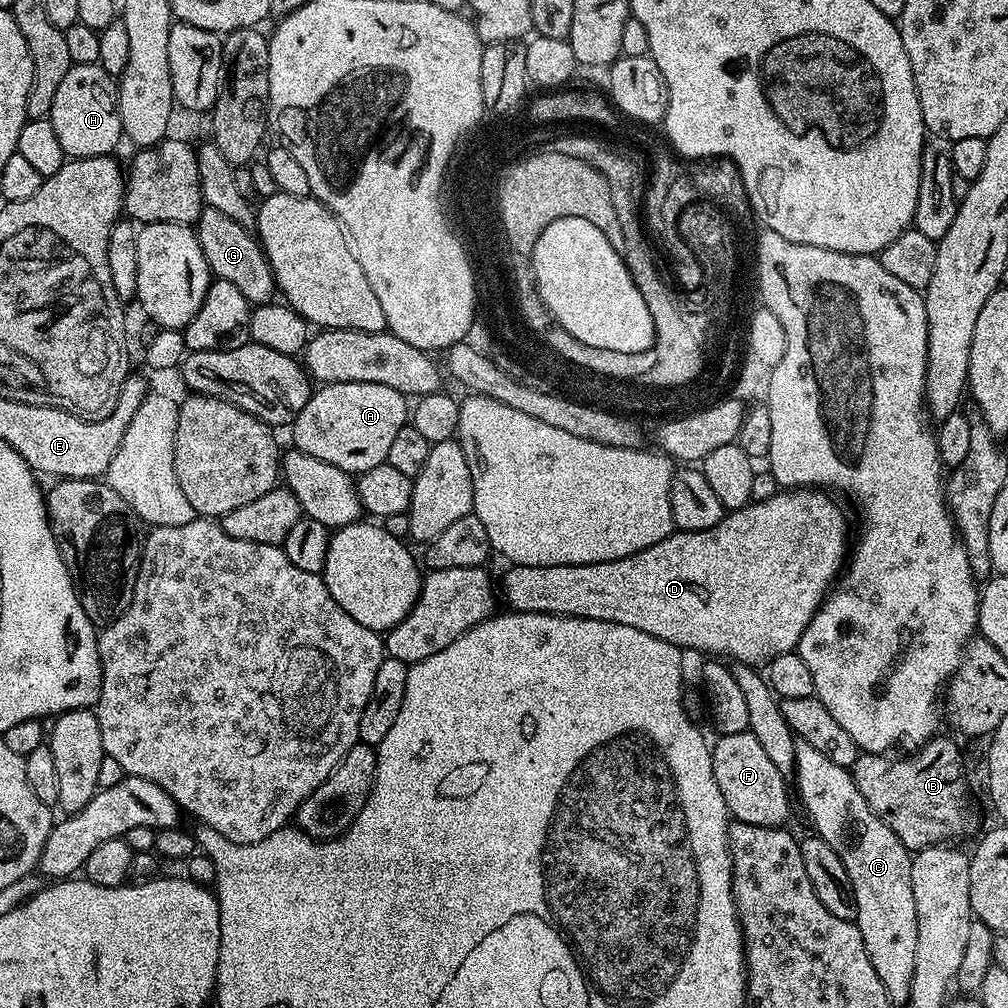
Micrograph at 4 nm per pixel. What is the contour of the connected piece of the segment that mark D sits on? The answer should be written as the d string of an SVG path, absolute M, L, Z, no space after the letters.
M793 488L778 490L770 498L749 502L744 508L731 509L718 522L718 526L710 526L710 530L697 532L673 531L668 537L662 538L656 545L642 549L641 552L630 554L628 557L618 558L616 561L594 562L590 565L556 565L556 566L526 566L512 564L509 572L504 576L502 584L502 600L513 612L537 612L551 616L577 616L593 622L605 624L621 624L634 626L634 630L642 630L654 638L662 638L678 649L693 648L696 652L706 653L712 658L727 658L729 661L753 666L766 666L778 654L793 651L799 645L806 626L810 626L810 618L820 609L820 603L835 585L842 569L846 564L846 557L850 552L850 536L848 540L848 520L840 509L841 501L835 495L819 488Z

